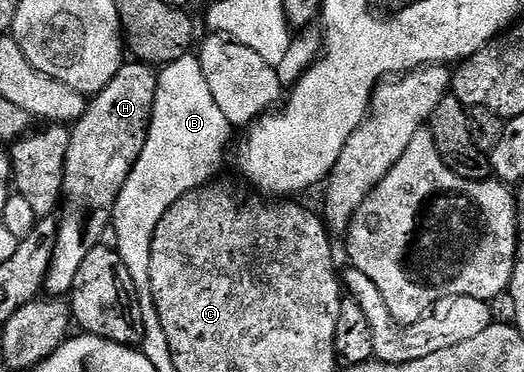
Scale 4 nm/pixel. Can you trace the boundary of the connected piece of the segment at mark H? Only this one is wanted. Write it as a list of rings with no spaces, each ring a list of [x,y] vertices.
[[[138,60],[124,61],[123,67],[105,84],[100,94],[94,95],[87,103],[87,111],[70,127],[71,139],[69,152],[65,156],[65,176],[63,177],[63,196],[61,215],[58,219],[59,231],[55,237],[53,258],[49,264],[49,272],[45,283],[46,293],[51,296],[70,295],[73,280],[77,280],[77,271],[81,263],[94,246],[100,245],[102,233],[112,225],[115,217],[115,201],[125,188],[125,180],[129,180],[129,172],[133,172],[133,164],[137,164],[137,156],[141,156],[141,148],[145,148],[145,140],[149,136],[149,124],[153,116],[153,100],[157,92],[159,75],[156,67]]]

